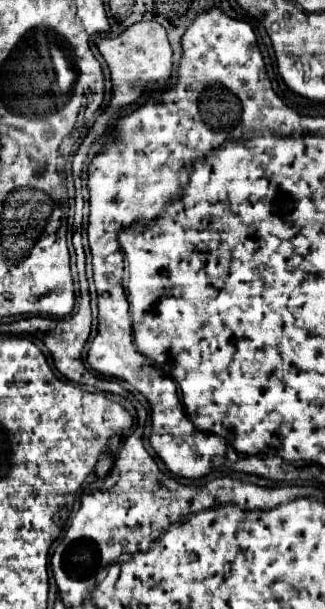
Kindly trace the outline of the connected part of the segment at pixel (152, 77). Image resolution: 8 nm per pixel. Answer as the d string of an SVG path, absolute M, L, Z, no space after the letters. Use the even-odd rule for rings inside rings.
M137 22L129 26L123 34L117 38L95 38L95 46L105 58L109 70L111 70L111 84L113 84L113 98L107 106L107 110L97 118L97 126L107 126L111 118L119 112L119 108L127 108L135 104L141 94L145 84L153 82L169 82L171 72L173 72L173 52L167 40L167 32L161 24L153 22Z

